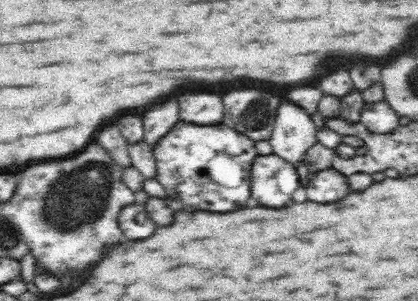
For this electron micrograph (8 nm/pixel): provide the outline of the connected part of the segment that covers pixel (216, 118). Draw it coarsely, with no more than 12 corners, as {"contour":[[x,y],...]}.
{"contour":[[214,93],[178,97],[180,119],[194,125],[223,123]]}

